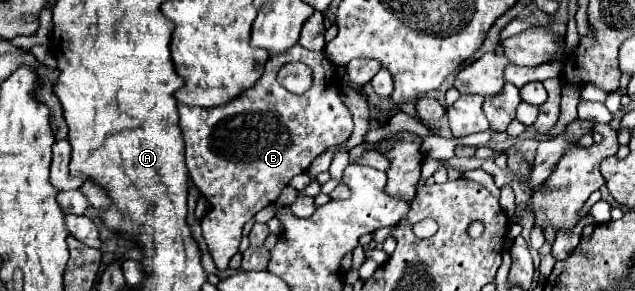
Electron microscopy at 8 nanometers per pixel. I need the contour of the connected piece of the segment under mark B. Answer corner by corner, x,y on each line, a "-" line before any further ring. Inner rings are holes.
293,45
291,49
287,49
287,53
279,53
271,57
255,89
245,91
241,97
229,101
223,107
203,109
203,107
179,105
179,117
181,117
179,125
185,137
189,175
209,203
209,209
201,219
201,231
203,231
201,235
219,271
225,271
229,265
229,259
239,251
243,225
249,219
253,219
257,211
275,203
283,187
287,187
295,175
305,173
317,155
321,155
329,147
335,147
347,141
353,131
353,119
349,109
341,101
341,93
335,81
335,69
331,61
327,61
323,53
303,49
301,45
-
291,61
301,61
313,69
313,85
305,95
289,93
285,87
277,83
277,71

